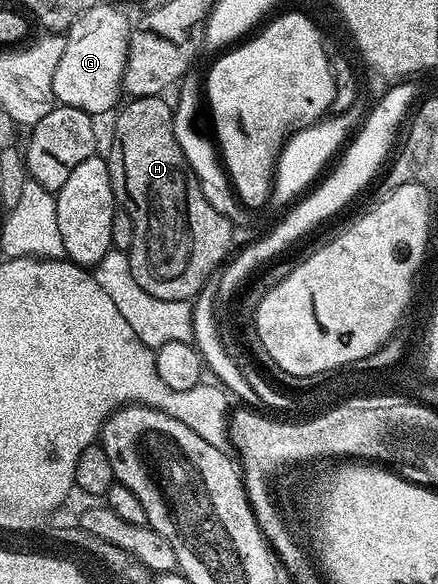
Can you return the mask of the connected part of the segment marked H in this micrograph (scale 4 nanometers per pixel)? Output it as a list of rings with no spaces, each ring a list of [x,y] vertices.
[[[156,95],[134,97],[126,108],[123,106],[113,116],[114,140],[105,160],[117,206],[126,211],[128,217],[132,217],[132,245],[128,258],[136,285],[152,293],[152,297],[160,297],[164,301],[193,300],[205,283],[227,262],[236,227],[216,209],[212,209],[208,197],[204,197],[202,183],[190,168],[178,144],[174,132],[174,111],[171,104],[169,107],[164,100]]]

